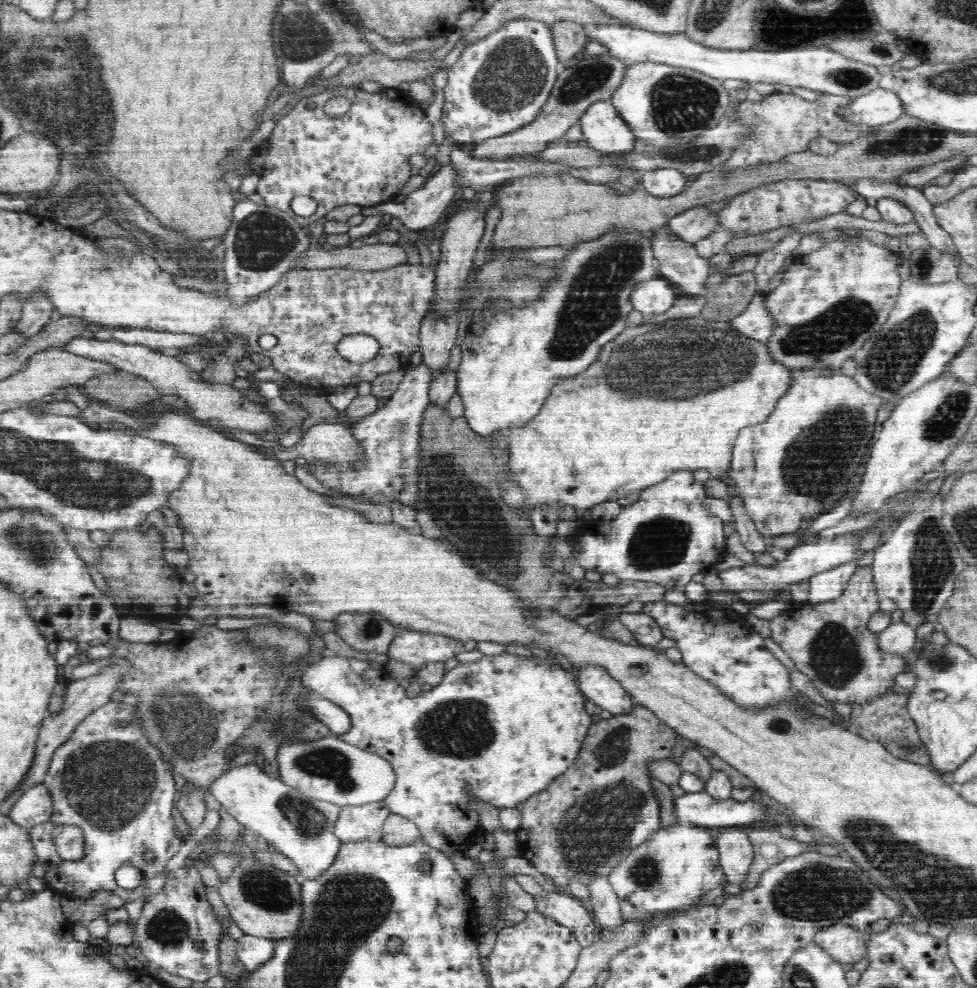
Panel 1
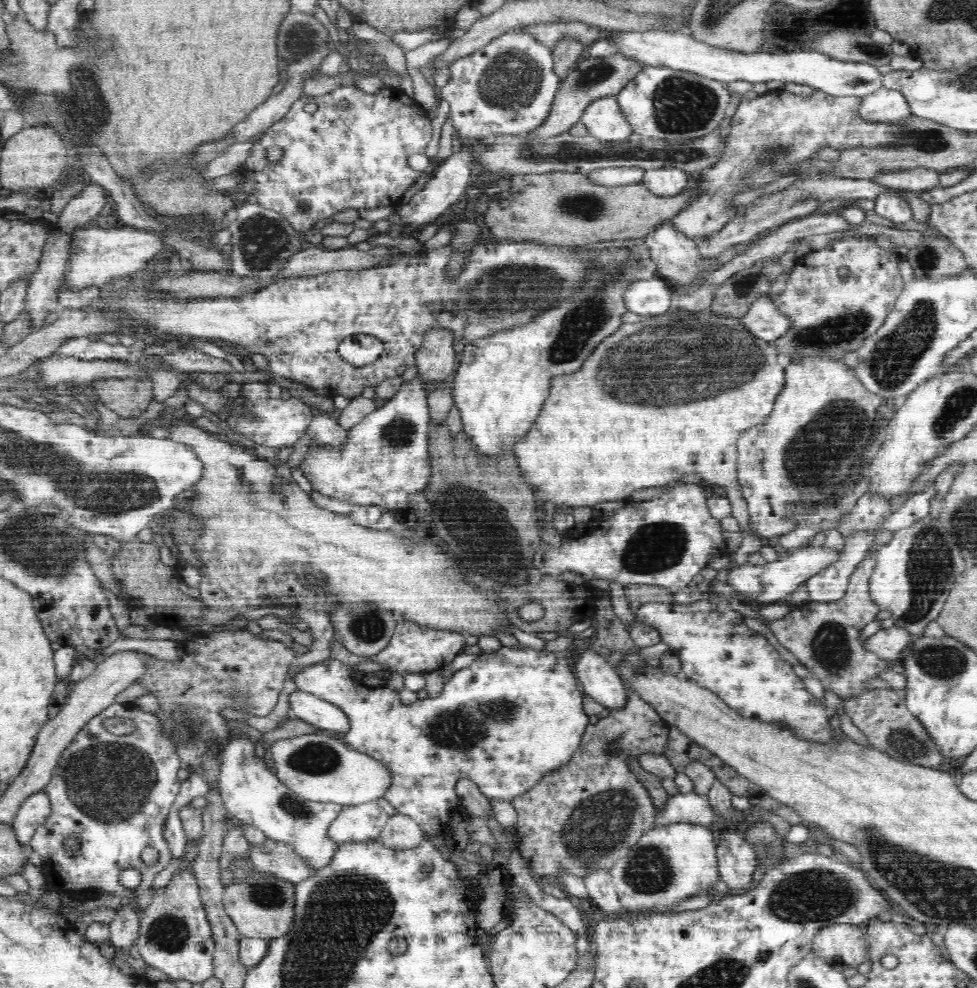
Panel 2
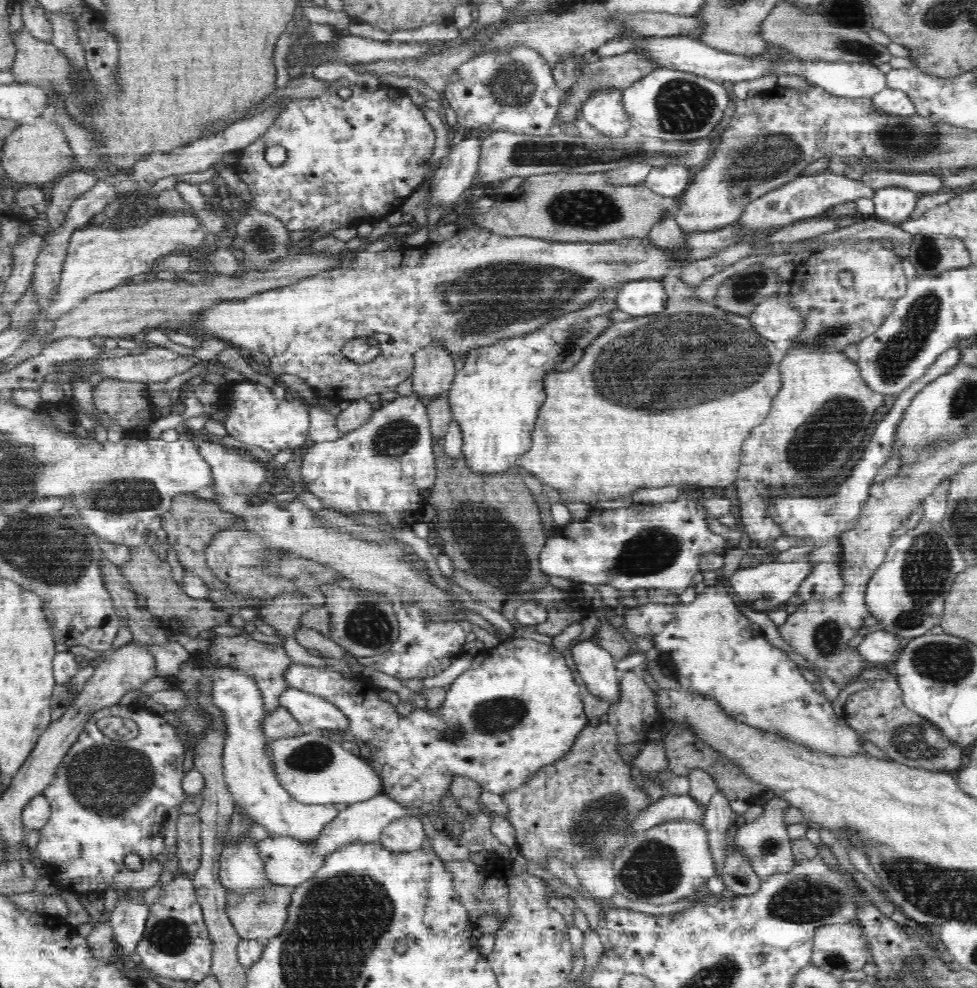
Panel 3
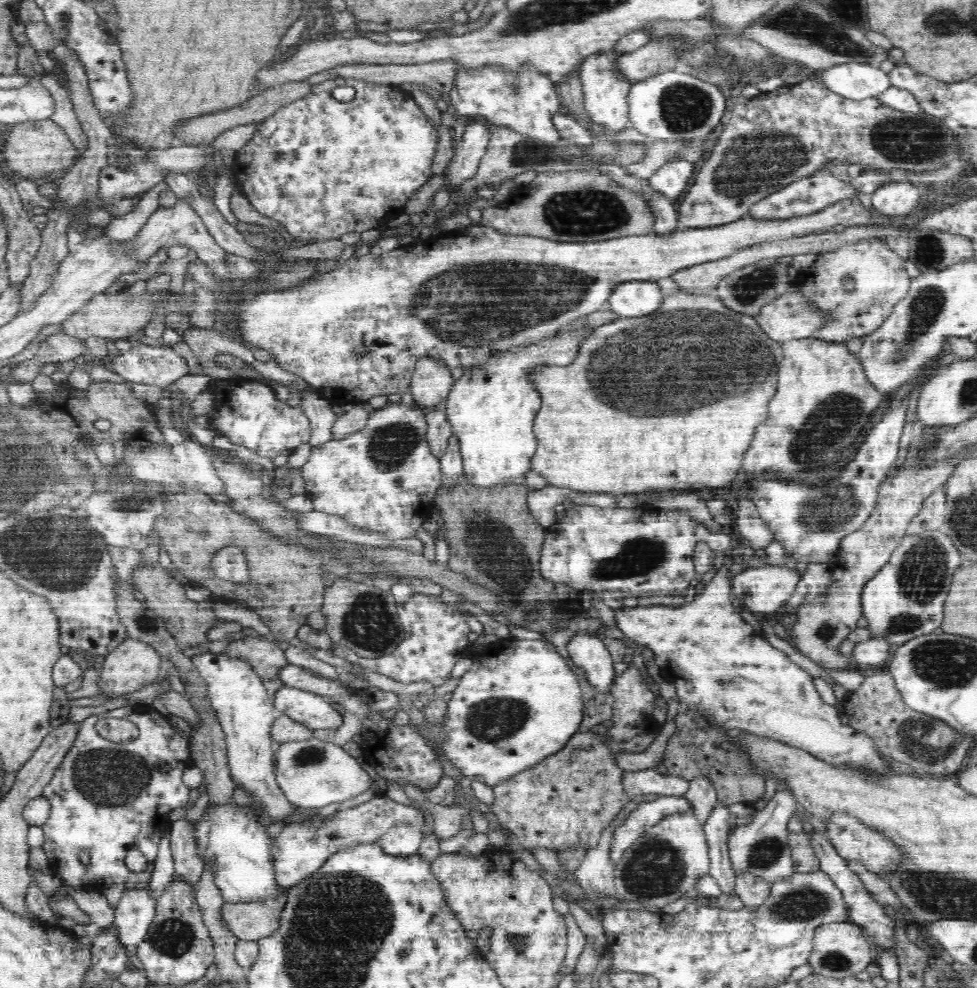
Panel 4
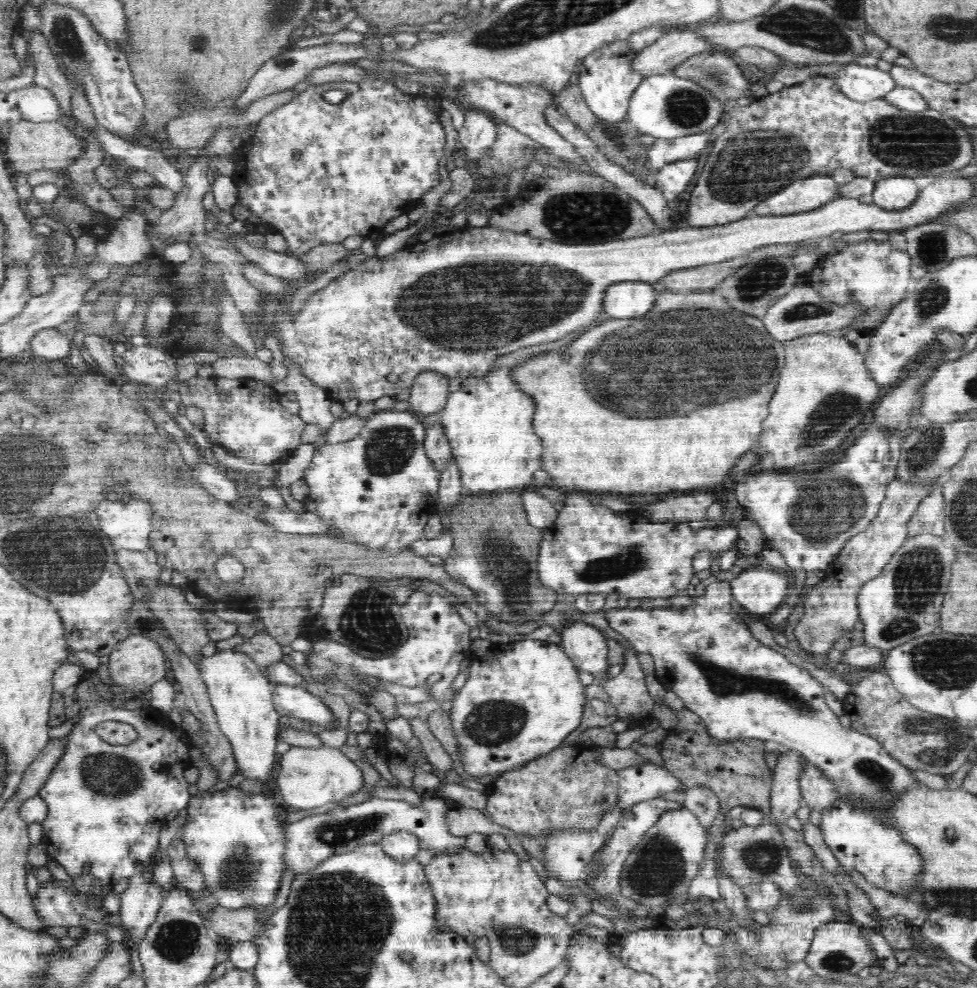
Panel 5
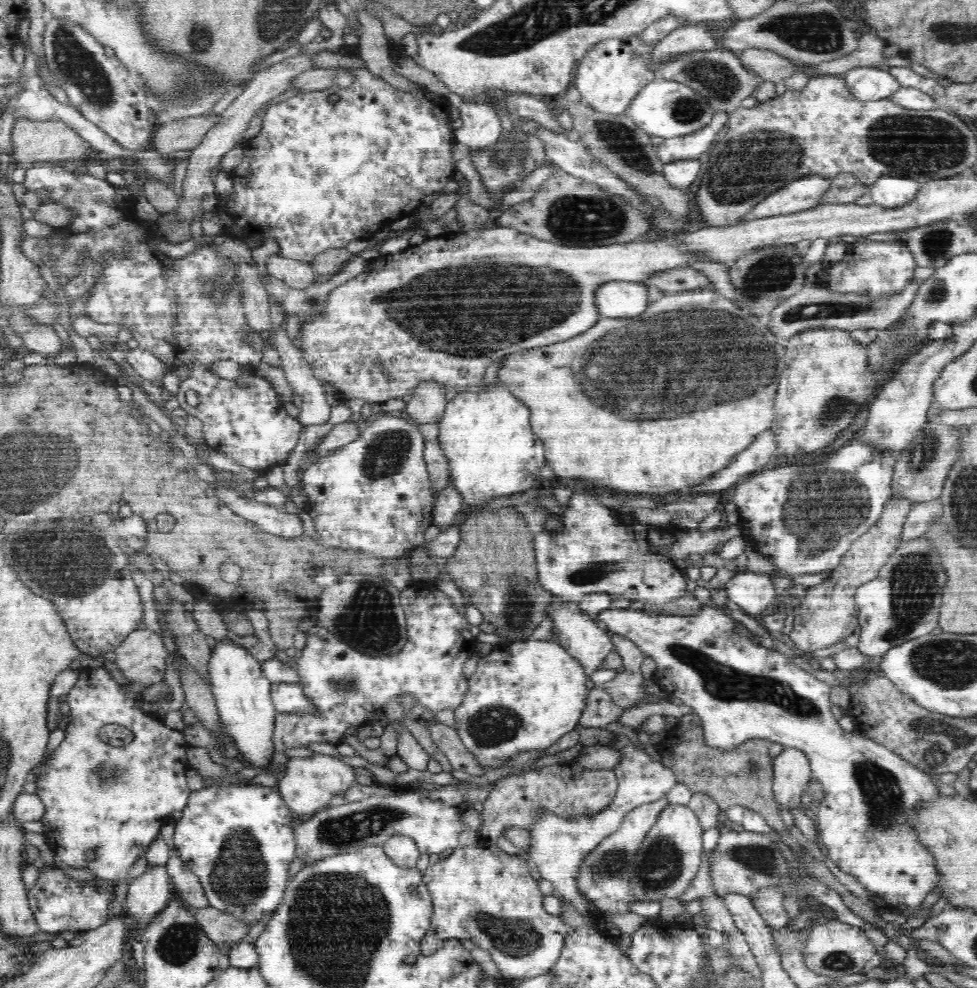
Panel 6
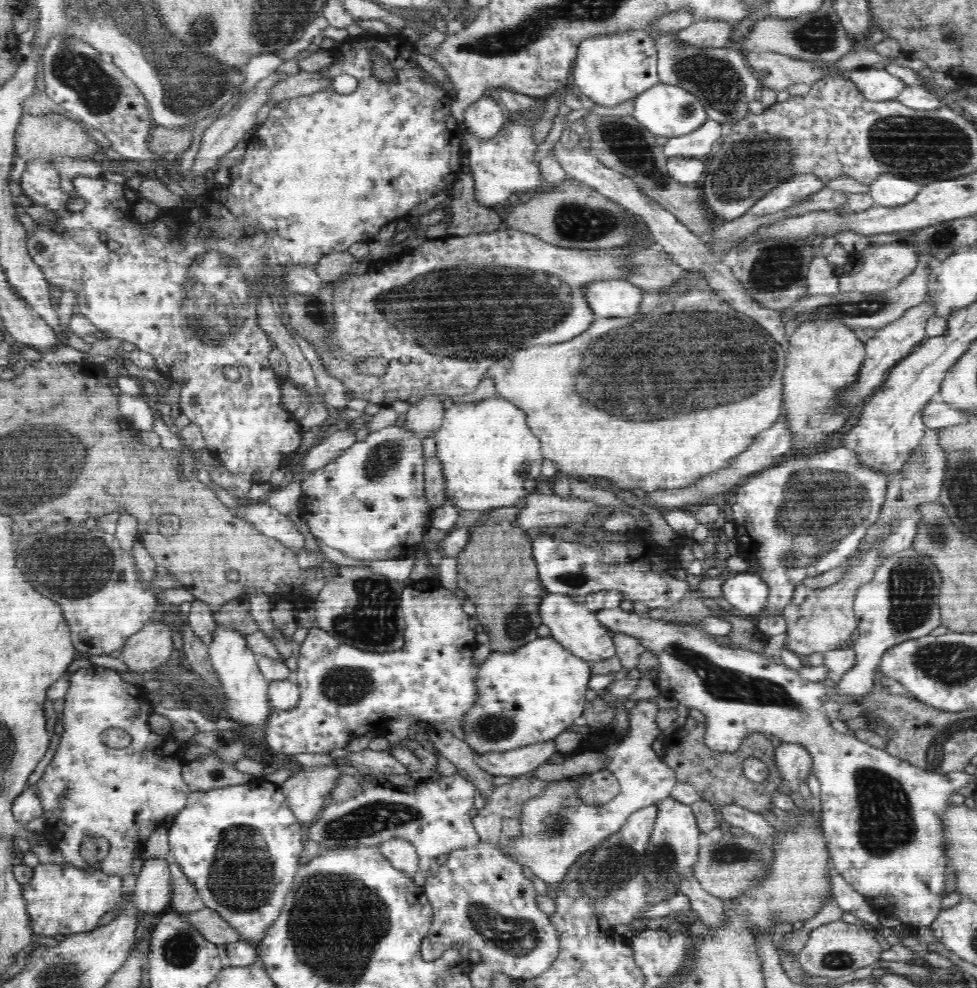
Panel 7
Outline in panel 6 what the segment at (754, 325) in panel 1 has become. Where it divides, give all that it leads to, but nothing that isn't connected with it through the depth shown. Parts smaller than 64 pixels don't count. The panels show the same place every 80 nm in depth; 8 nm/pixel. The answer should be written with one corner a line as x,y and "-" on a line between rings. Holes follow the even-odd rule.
914,277
900,294
896,294
892,298
878,299
867,298
866,295
837,294
825,290
822,286
806,283
800,292
790,296
780,306
776,306
776,309
768,314
769,318
766,323
772,334
787,339
799,332
820,327
834,327
845,331
868,328
884,330
890,327
891,321
894,321
899,313
910,306
921,282

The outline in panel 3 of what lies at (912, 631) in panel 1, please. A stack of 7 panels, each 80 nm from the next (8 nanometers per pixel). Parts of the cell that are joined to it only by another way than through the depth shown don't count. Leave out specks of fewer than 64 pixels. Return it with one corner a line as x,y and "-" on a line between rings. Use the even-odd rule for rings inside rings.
878,630
864,637
857,647
866,660
886,663
897,658
905,642
904,638

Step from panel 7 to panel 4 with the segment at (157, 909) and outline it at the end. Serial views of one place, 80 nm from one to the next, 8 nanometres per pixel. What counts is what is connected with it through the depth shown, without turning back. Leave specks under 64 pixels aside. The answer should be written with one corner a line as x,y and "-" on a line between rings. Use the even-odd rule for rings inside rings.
128,886
115,909
113,928
129,958
137,955
138,946
147,938
154,918
155,900
151,890
148,887

